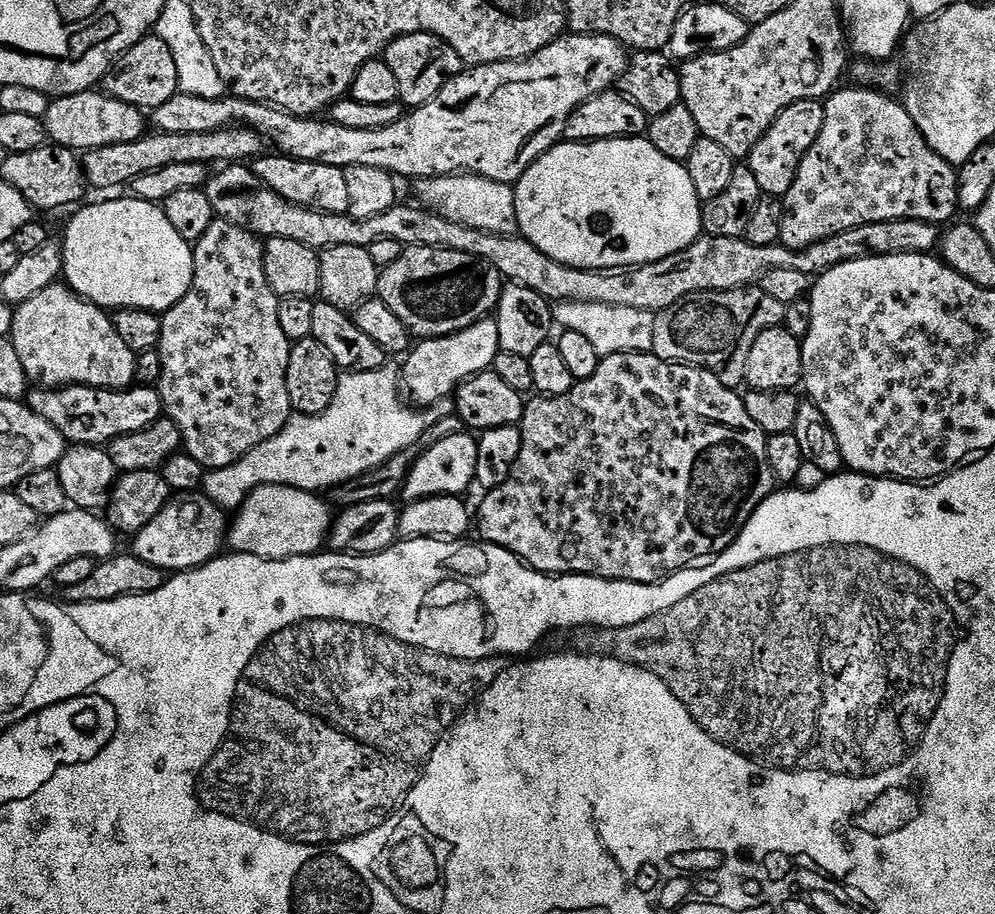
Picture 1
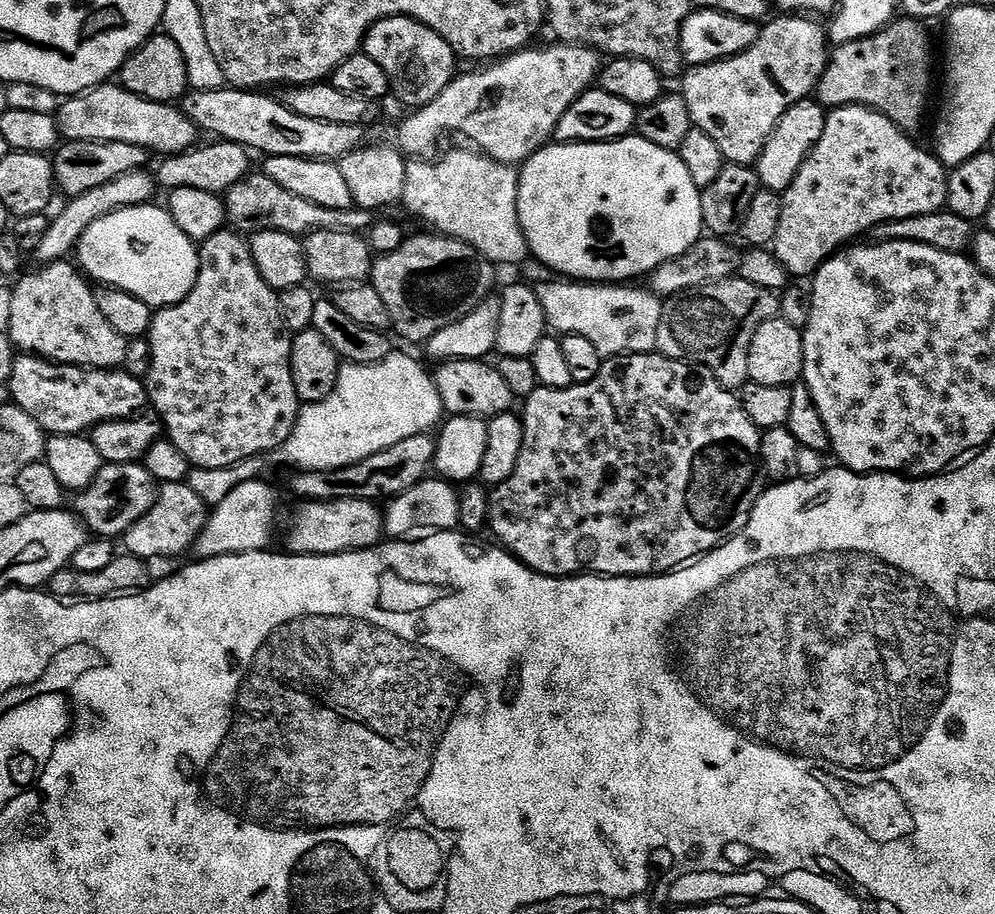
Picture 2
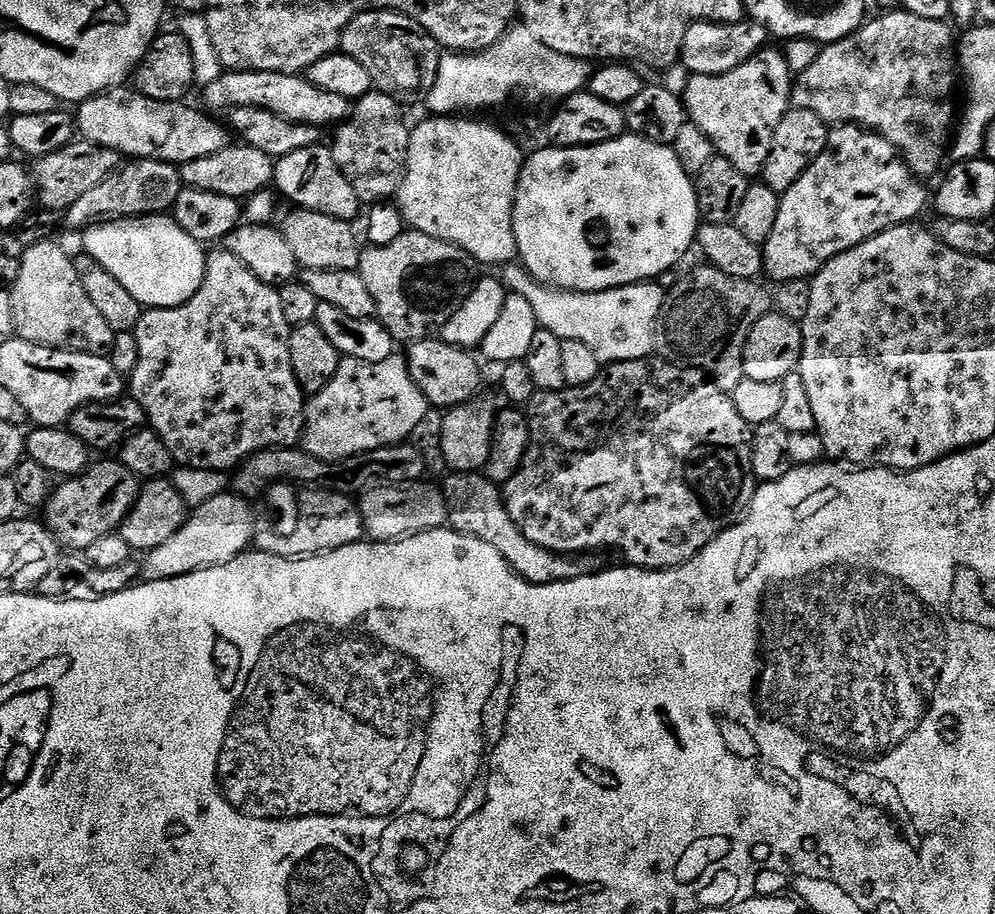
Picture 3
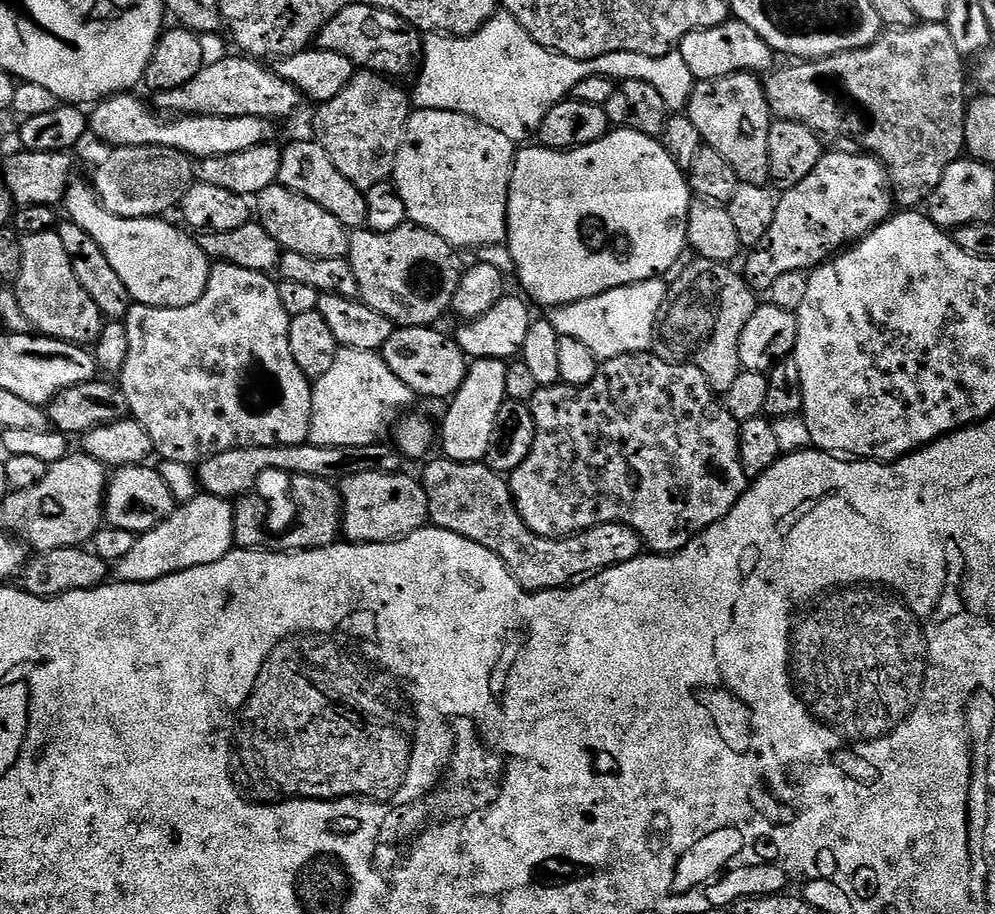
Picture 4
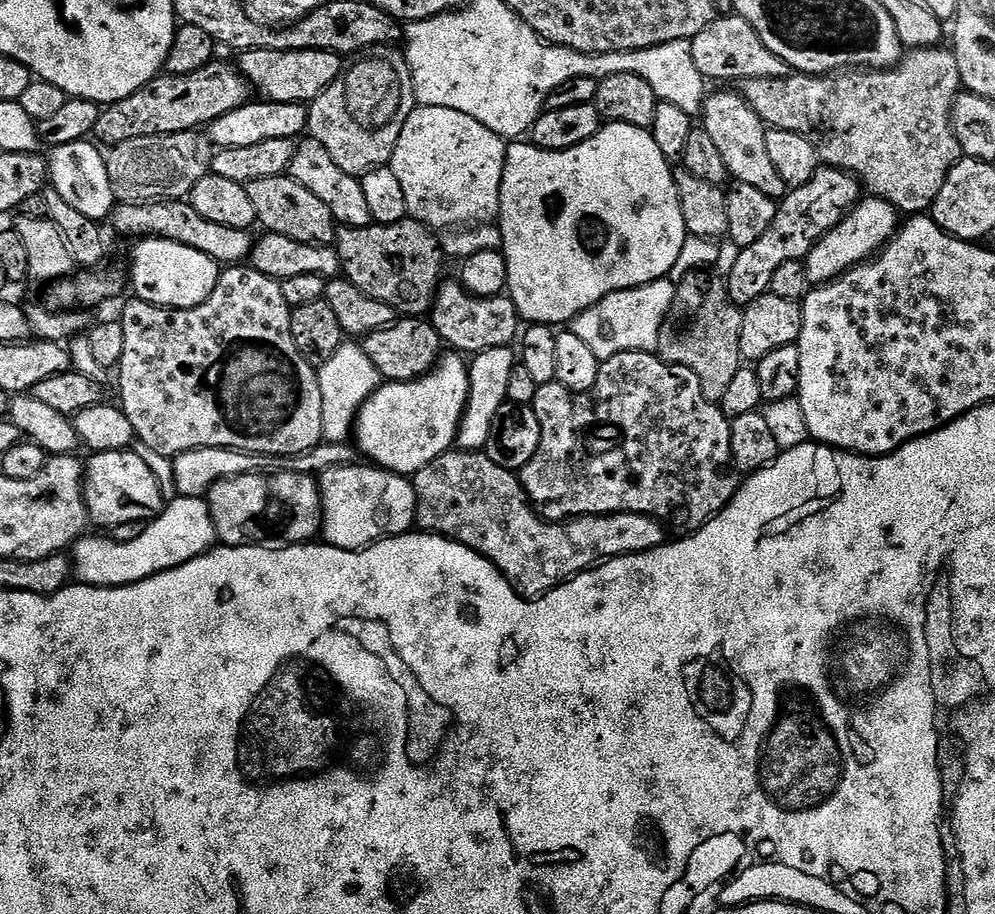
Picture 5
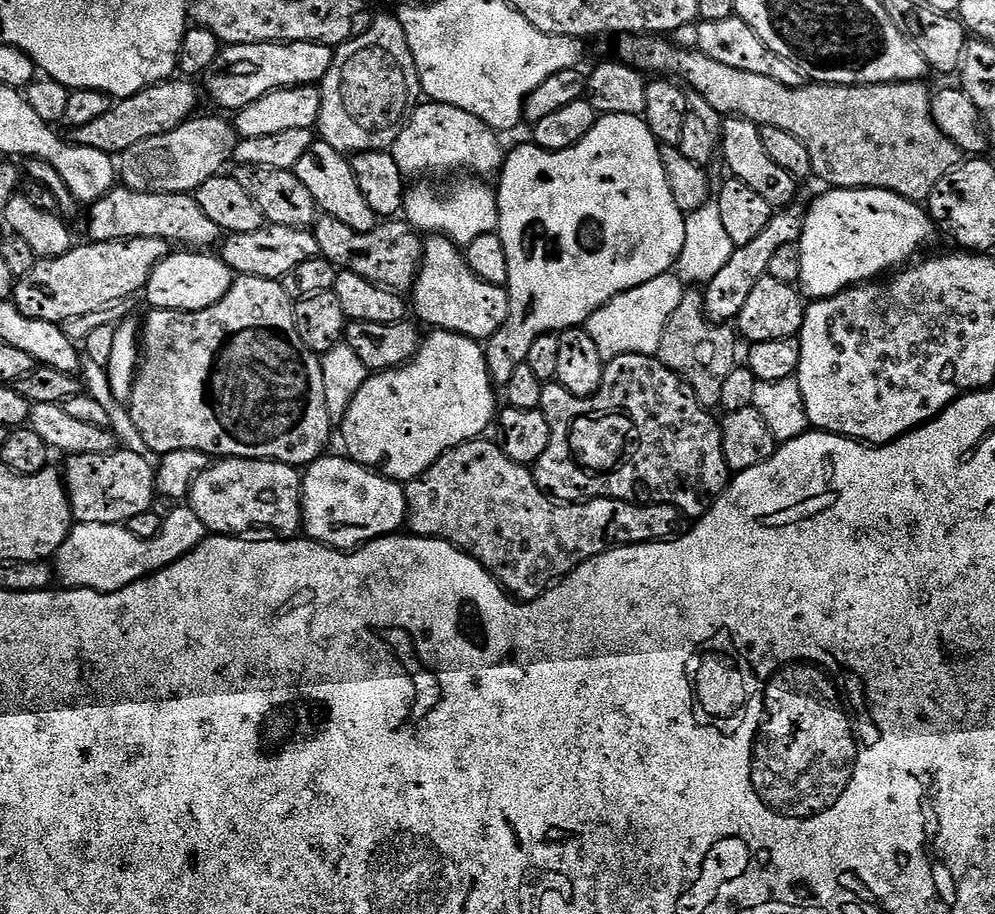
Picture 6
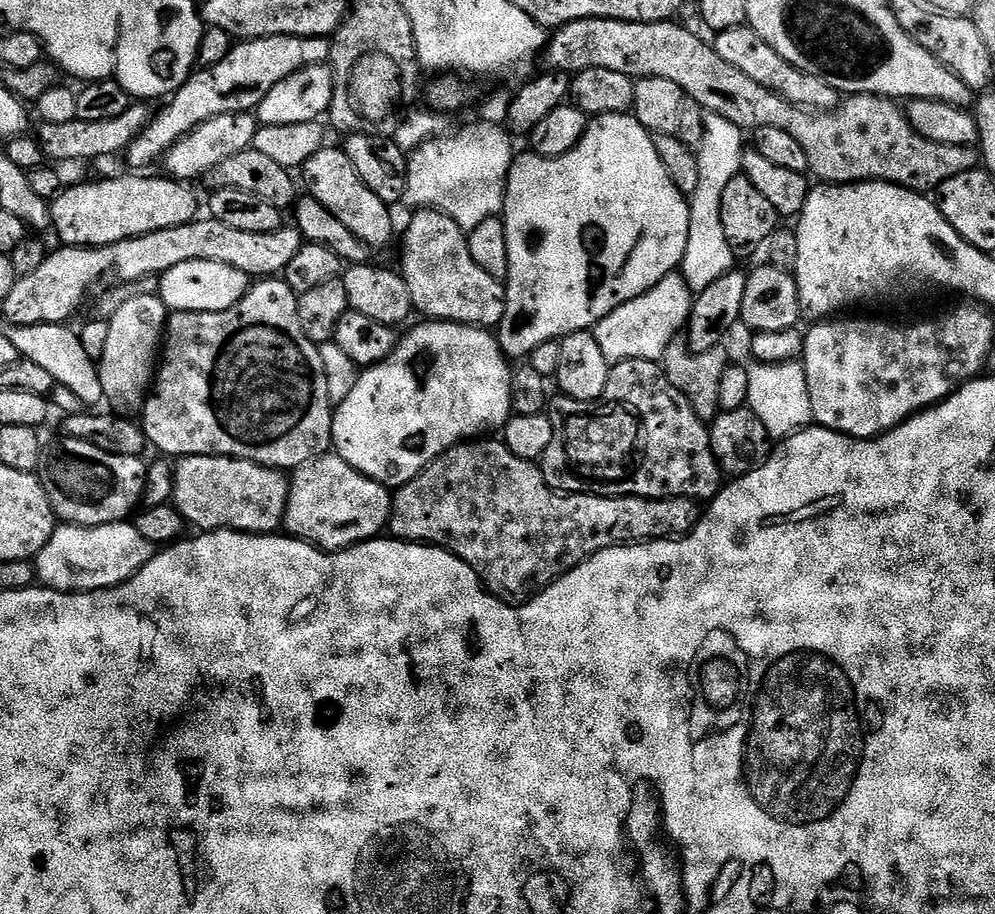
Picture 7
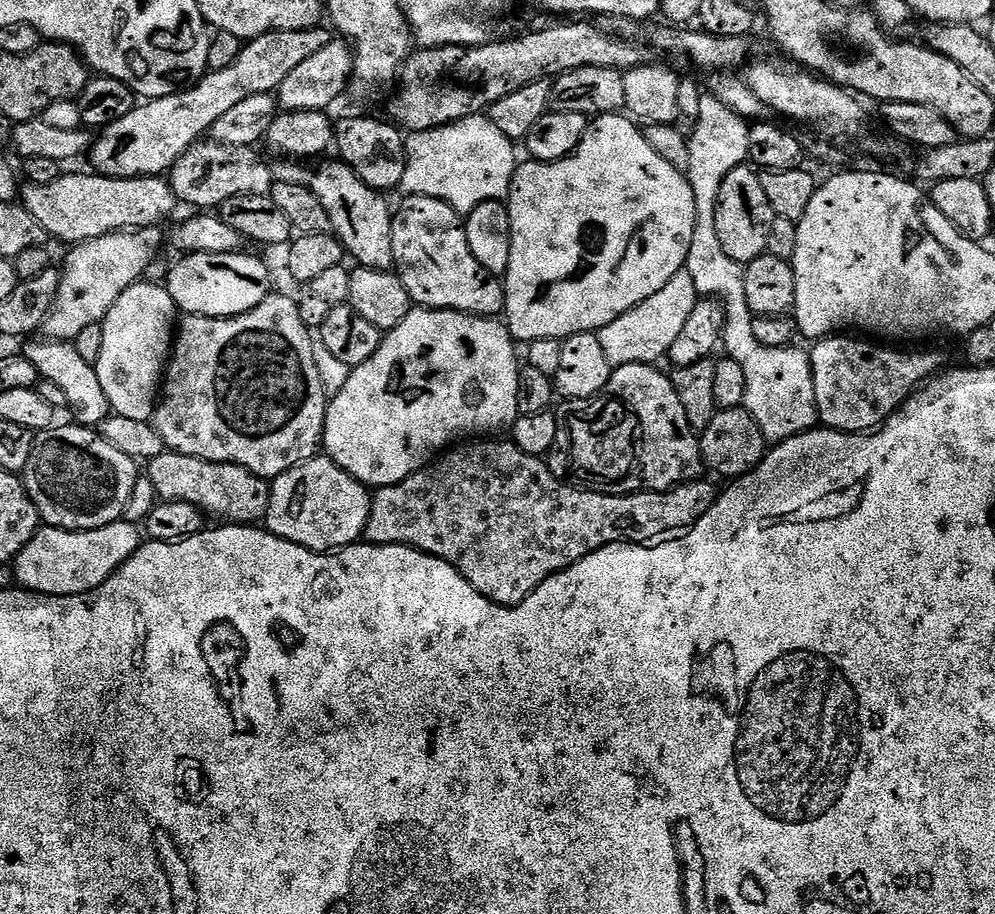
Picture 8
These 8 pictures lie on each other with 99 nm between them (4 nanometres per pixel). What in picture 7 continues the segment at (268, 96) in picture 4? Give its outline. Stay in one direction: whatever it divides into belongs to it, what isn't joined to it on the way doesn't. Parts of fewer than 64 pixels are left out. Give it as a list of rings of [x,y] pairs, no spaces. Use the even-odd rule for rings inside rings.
[[[134,102],[126,110],[126,114],[118,114],[118,118],[106,118],[102,122],[86,122],[85,120],[71,120],[70,122],[50,122],[49,124],[41,123],[40,129],[34,132],[35,139],[40,141],[40,146],[44,151],[45,157],[49,161],[61,160],[62,163],[68,164],[71,160],[104,160],[107,156],[116,156],[127,153],[128,147],[135,142],[138,134],[142,134],[144,127],[152,121],[154,115],[153,109],[147,103]]]

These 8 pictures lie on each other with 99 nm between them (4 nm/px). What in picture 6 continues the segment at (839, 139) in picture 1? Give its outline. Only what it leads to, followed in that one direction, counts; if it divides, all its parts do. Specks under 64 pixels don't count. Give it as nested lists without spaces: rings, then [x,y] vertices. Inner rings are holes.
[[[800,202],[777,211],[770,218],[766,230],[762,230],[762,234],[758,234],[758,238],[754,238],[754,242],[746,242],[746,246],[737,248],[733,252],[730,262],[726,262],[726,266],[722,266],[722,270],[718,270],[718,274],[714,274],[714,278],[708,281],[702,295],[704,297],[704,313],[708,315],[712,323],[727,325],[739,317],[742,306],[746,306],[746,297],[750,295],[750,290],[754,290],[754,286],[758,286],[758,282],[768,275],[770,258],[778,250],[782,250],[782,246],[796,244],[799,241],[804,229],[805,211],[805,205]]]

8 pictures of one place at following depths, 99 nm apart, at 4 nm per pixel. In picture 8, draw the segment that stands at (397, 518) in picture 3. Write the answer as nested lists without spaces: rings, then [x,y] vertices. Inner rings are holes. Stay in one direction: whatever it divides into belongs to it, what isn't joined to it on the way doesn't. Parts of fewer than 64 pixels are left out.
[[[317,454],[310,460],[295,464],[271,481],[270,487],[272,493],[266,528],[278,538],[312,552],[331,554],[357,543],[364,536],[372,505],[369,489],[346,474],[346,470],[329,460],[327,455]]]

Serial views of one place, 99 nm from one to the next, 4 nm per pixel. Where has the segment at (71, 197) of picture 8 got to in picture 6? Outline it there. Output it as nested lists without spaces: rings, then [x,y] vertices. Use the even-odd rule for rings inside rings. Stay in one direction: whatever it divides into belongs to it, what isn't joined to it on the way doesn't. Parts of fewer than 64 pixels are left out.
[[[123,186],[113,187],[95,204],[91,205],[88,216],[88,232],[93,241],[97,240],[129,240],[130,238],[162,238],[175,242],[180,246],[191,246],[196,250],[208,250],[211,244],[219,245],[222,240],[220,228],[210,222],[202,206],[198,206],[195,195],[186,192],[135,192]]]

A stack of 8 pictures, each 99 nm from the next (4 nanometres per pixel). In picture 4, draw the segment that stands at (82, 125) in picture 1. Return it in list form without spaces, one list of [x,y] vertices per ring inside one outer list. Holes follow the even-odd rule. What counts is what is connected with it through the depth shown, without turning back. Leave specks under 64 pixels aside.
[[[136,94],[109,96],[99,101],[90,112],[90,132],[105,140],[108,146],[129,148],[130,146],[166,146],[185,152],[197,161],[218,154],[238,154],[238,150],[250,150],[273,139],[273,121],[262,118],[226,118],[225,116],[177,116],[165,119],[154,111],[153,105],[139,100]]]

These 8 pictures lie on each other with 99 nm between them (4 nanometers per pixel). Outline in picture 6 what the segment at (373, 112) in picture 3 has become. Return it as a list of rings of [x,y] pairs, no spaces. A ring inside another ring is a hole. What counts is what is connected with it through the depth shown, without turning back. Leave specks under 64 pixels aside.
[[[392,14],[392,16],[377,15],[365,32],[358,34],[352,40],[340,45],[332,54],[332,61],[330,62],[330,70],[326,70],[326,78],[321,80],[319,85],[320,90],[320,116],[316,119],[316,128],[318,129],[319,139],[324,140],[330,146],[334,146],[334,150],[345,154],[355,154],[358,152],[382,152],[391,149],[392,143],[402,133],[406,117],[414,108],[416,108],[418,101],[421,99],[422,93],[420,91],[420,75],[416,69],[414,62],[414,54],[410,54],[410,42],[406,42],[406,30],[402,30],[402,22],[399,15]]]

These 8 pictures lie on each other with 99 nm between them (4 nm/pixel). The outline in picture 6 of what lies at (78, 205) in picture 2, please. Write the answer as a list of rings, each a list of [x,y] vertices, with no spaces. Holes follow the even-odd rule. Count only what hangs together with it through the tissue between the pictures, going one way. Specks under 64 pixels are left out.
[[[193,115],[182,126],[146,142],[137,142],[130,150],[119,153],[120,180],[125,188],[135,192],[195,193],[210,178],[221,175],[235,157],[237,134],[231,123],[220,116]]]

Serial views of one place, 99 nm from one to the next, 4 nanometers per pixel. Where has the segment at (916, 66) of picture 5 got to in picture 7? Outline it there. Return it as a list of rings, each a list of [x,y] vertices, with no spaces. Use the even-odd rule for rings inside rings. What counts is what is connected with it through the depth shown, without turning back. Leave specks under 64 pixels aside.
[[[586,18],[578,22],[570,22],[564,27],[555,29],[551,33],[550,39],[546,44],[546,57],[548,56],[547,67],[558,72],[567,72],[575,74],[582,70],[614,70],[617,74],[626,74],[631,76],[633,81],[642,78],[667,78],[669,82],[675,82],[684,95],[694,98],[694,102],[698,102],[698,106],[702,106],[705,112],[713,112],[722,118],[726,118],[726,122],[734,122],[734,126],[738,126],[742,130],[755,130],[762,126],[775,126],[777,130],[782,130],[786,134],[791,134],[794,139],[802,145],[802,150],[806,150],[806,158],[808,159],[808,172],[813,177],[817,176],[817,181],[826,184],[866,184],[869,182],[879,182],[882,184],[897,184],[903,188],[908,188],[911,192],[923,192],[925,194],[935,193],[938,186],[942,186],[942,182],[946,182],[946,178],[954,178],[958,174],[966,174],[972,168],[977,167],[978,152],[975,147],[959,148],[958,146],[942,146],[938,142],[930,142],[926,138],[922,138],[922,134],[918,134],[918,130],[914,130],[914,126],[910,126],[905,109],[901,107],[895,100],[888,99],[887,96],[862,96],[852,94],[843,102],[836,105],[835,108],[827,112],[818,112],[807,108],[800,108],[797,104],[790,103],[786,98],[782,98],[778,94],[774,94],[770,90],[766,90],[766,86],[758,86],[758,82],[754,82],[754,78],[749,78],[746,74],[742,74],[742,70],[737,70],[735,66],[730,66],[730,62],[725,62],[719,54],[712,49],[711,43],[705,39],[703,35],[690,31],[683,23],[676,24],[672,20],[663,20],[662,22],[622,22],[621,20],[611,20],[610,18]]]

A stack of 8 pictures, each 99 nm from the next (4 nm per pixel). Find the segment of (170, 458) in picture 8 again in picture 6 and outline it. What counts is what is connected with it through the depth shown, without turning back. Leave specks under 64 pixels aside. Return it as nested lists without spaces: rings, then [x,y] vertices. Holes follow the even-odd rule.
[[[229,456],[227,458],[217,459],[215,462],[209,463],[206,470],[202,470],[194,478],[192,489],[188,492],[188,499],[186,501],[187,507],[192,508],[194,514],[198,516],[198,522],[202,522],[202,526],[209,533],[219,534],[222,536],[240,536],[241,534],[248,534],[251,528],[273,528],[273,533],[279,534],[284,538],[296,538],[301,535],[302,525],[304,523],[304,511],[300,505],[302,498],[302,472],[299,467],[283,464],[277,460],[247,460],[246,458],[238,458],[237,456]]]

